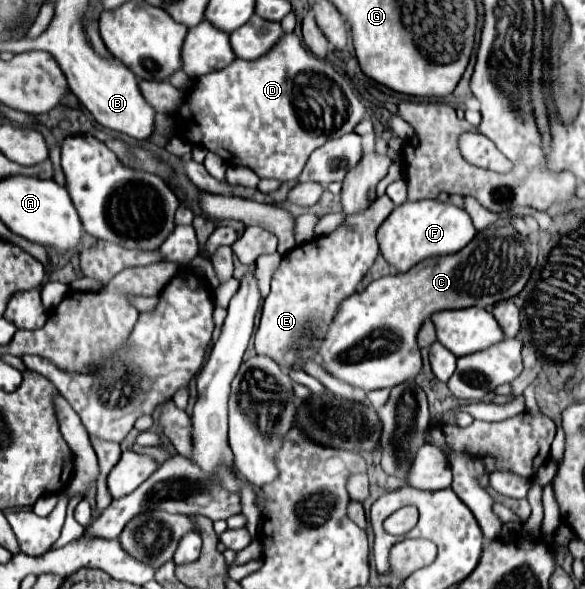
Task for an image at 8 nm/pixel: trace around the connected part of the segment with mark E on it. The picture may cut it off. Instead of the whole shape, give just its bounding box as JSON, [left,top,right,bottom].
[254,194,394,368]

